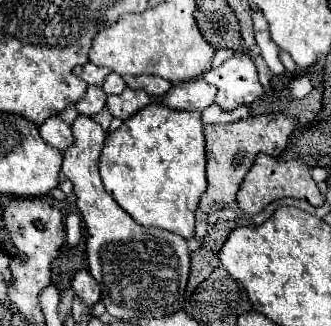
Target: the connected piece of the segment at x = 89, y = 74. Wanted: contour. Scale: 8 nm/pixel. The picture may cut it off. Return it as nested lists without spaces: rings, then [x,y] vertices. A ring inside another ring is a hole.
[[[85,64],[85,66],[77,66],[73,68],[73,74],[79,76],[81,80],[85,80],[87,84],[95,84],[95,86],[101,86],[105,76],[109,74],[107,68],[99,68],[95,64]]]

